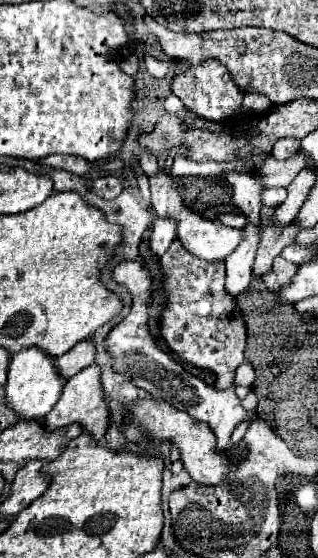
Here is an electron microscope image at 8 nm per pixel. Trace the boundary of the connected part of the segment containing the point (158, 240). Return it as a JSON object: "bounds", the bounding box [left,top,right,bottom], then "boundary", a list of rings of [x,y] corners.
{"bounds":[151,216,177,256],"boundary":[[[155,216],[153,222],[153,234],[151,234],[151,250],[155,256],[163,256],[169,248],[169,244],[175,240],[177,236],[177,222],[173,218],[161,218]]]}

